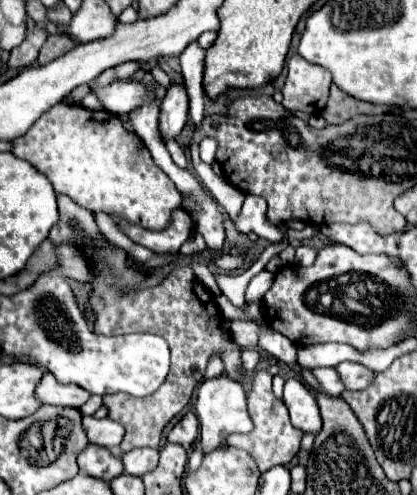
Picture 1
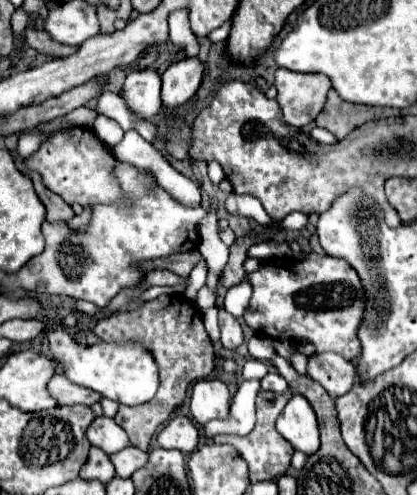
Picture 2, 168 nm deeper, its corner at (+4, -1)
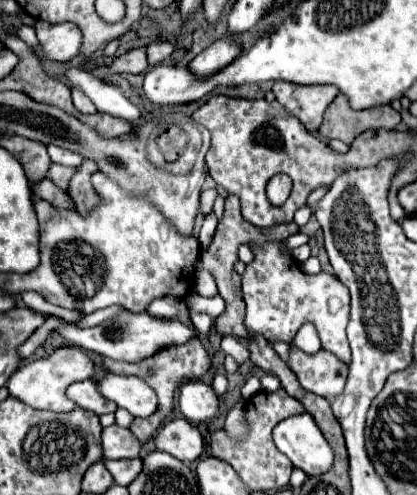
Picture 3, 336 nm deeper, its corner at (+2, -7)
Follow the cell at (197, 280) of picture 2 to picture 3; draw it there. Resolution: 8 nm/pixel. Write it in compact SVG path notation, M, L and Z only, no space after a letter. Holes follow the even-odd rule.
M194 315L192 323L198 329L198 335L208 335L208 331L212 327L212 317L208 317L208 315Z

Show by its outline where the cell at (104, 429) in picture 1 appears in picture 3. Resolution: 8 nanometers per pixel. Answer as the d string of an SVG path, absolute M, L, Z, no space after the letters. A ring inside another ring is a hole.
M112 425L102 431L102 447L106 459L128 459L138 457L140 453L140 441L132 435L130 429L120 425Z

